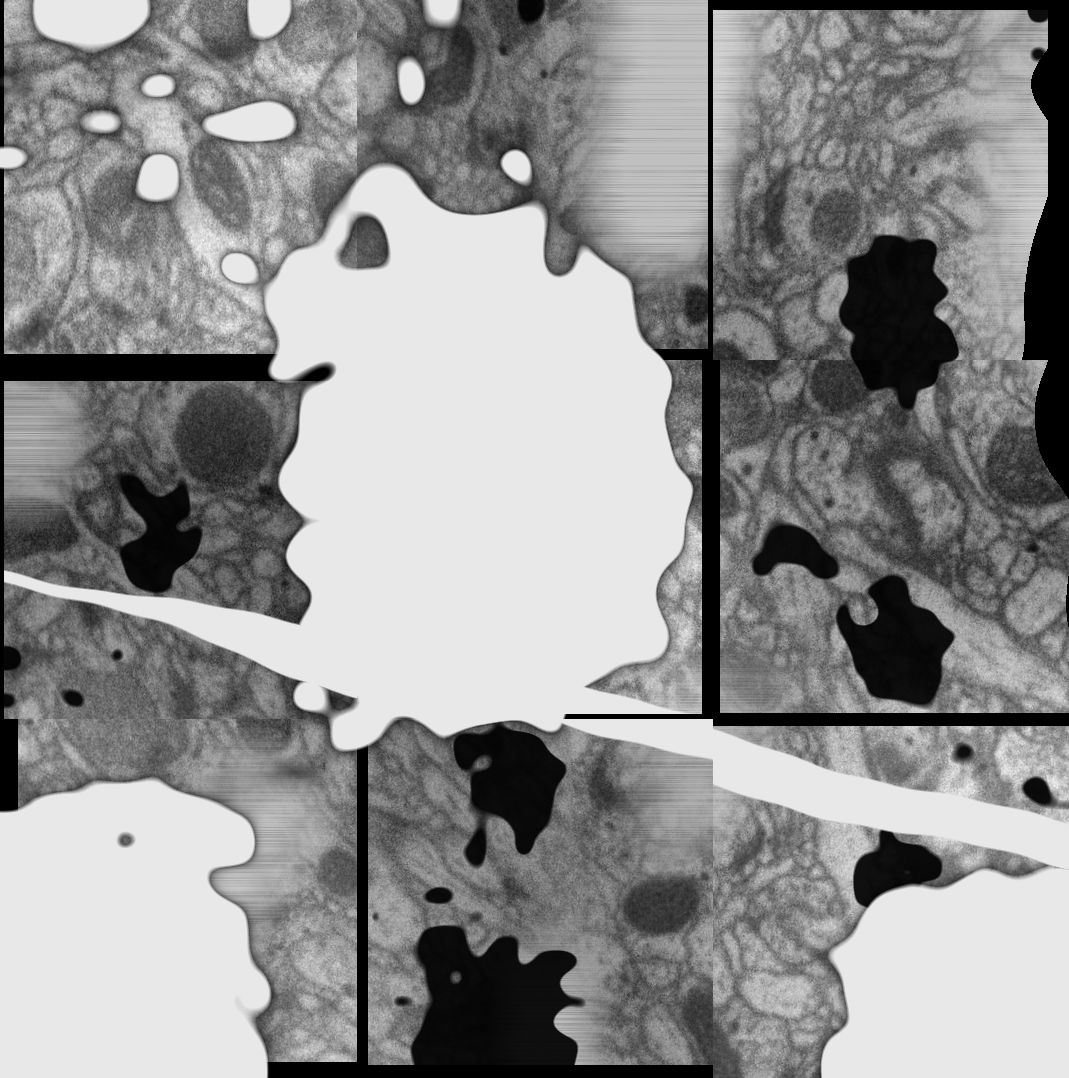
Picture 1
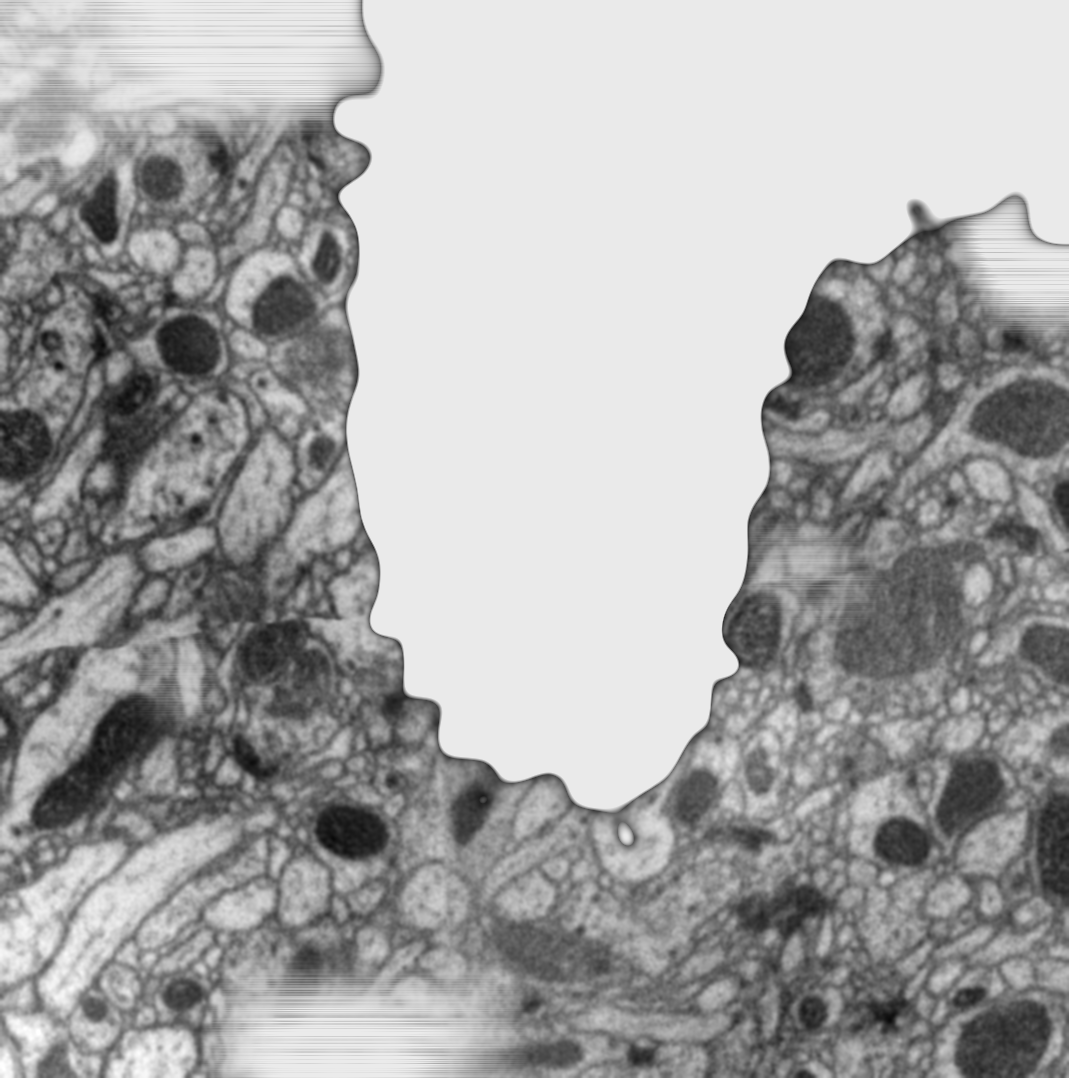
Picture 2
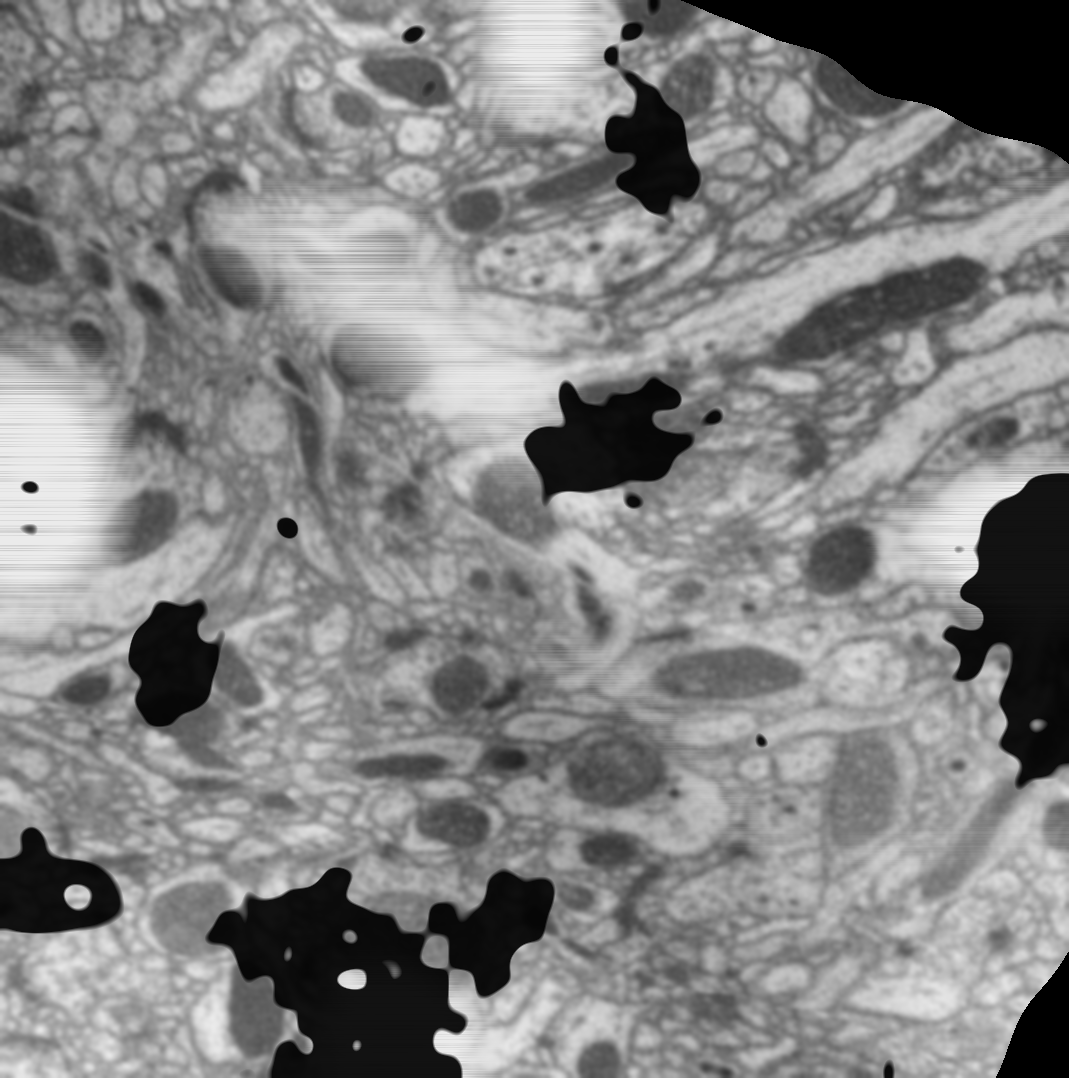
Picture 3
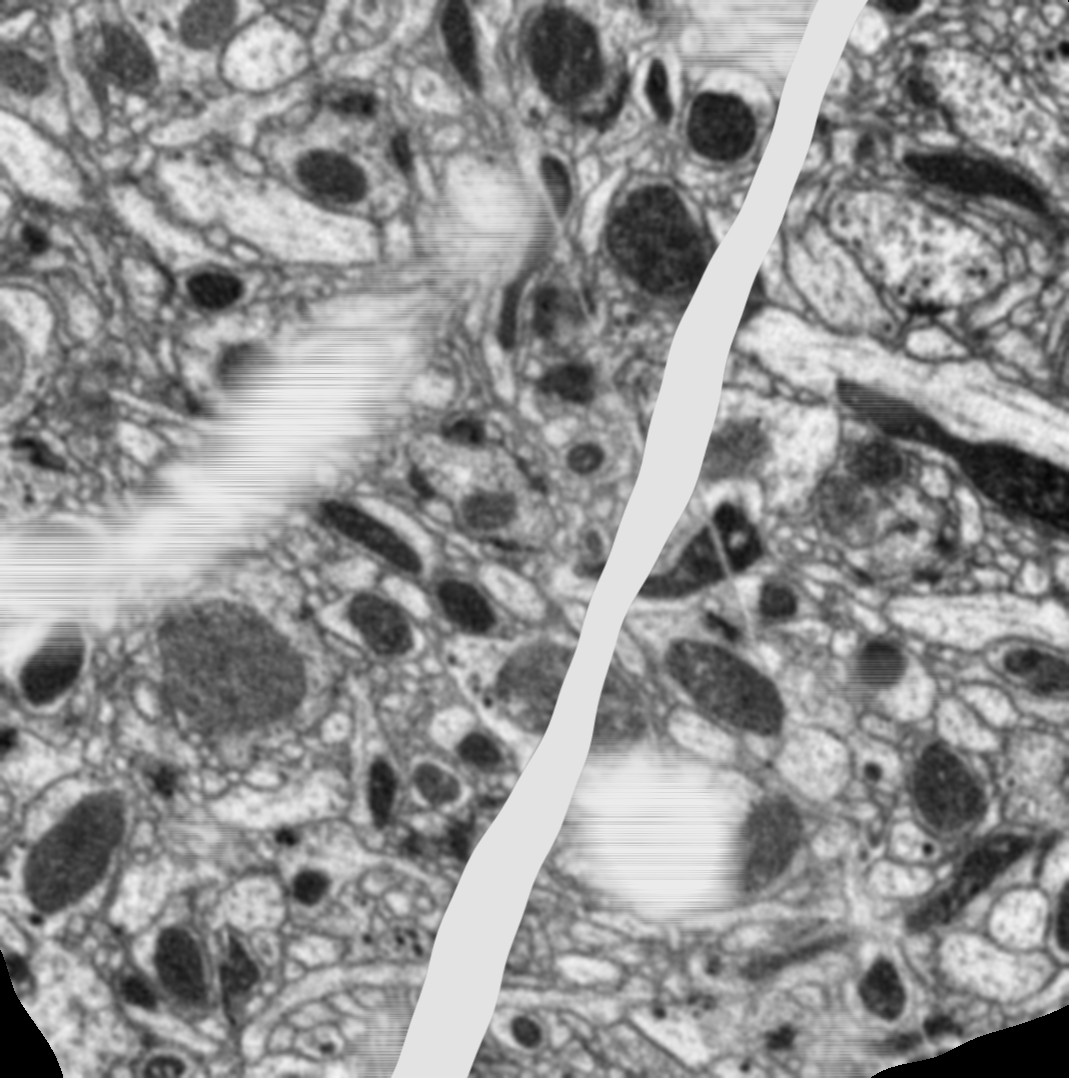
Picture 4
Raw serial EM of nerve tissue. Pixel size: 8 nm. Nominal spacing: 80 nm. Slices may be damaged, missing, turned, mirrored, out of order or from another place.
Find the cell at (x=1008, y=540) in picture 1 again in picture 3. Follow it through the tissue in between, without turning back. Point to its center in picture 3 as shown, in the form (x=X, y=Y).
(x=736, y=163)

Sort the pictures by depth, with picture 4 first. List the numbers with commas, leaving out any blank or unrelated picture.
4, 3, 2, 1

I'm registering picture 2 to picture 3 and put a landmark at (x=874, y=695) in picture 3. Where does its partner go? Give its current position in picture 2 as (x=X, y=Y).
(x=453, y=910)

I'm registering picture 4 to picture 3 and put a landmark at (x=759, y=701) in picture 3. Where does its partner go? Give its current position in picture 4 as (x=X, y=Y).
(x=740, y=729)

